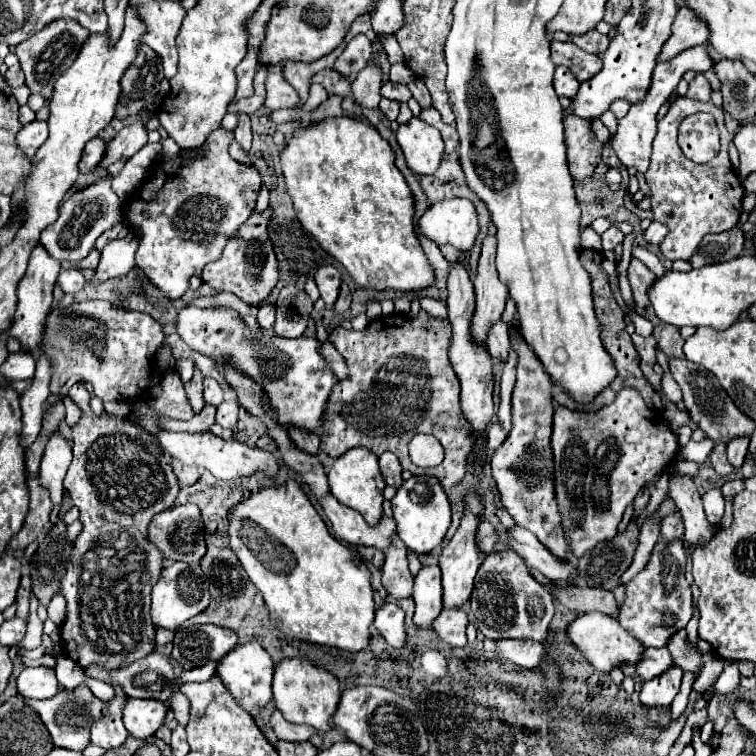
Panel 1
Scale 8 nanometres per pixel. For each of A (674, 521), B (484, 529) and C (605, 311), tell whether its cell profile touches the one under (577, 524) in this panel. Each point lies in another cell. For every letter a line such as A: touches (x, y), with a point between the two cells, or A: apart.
A: apart
B: apart
C: touches (641, 396)

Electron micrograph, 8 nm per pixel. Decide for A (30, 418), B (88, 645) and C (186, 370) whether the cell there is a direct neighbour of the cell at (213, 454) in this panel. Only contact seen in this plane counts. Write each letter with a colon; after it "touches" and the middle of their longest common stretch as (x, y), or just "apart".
A: apart
B: touches (163, 448)
C: apart

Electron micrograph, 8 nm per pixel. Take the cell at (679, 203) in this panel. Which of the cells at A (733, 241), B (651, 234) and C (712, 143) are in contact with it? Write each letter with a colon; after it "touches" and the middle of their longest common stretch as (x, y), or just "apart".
A: touches (707, 235)
B: touches (665, 226)
C: touches (687, 156)

